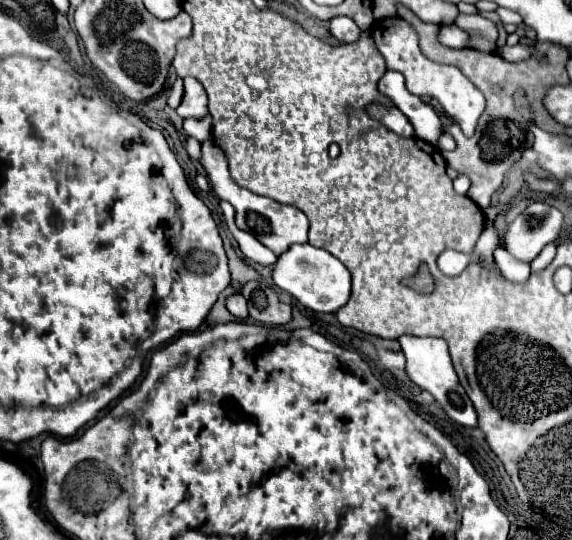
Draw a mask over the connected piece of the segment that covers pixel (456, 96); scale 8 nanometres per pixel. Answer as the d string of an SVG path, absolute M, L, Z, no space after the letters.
M401 17L379 19L379 21L375 21L371 33L373 33L373 39L375 39L379 53L385 57L387 69L393 69L393 71L399 71L405 75L407 91L417 97L437 99L439 105L443 107L445 115L451 117L453 121L457 121L461 125L463 133L467 137L471 137L475 133L475 127L477 127L481 113L485 111L483 93L457 67L441 65L441 63L427 59L419 49L419 37L417 37L415 29L405 19L401 19Z

